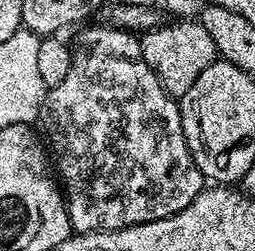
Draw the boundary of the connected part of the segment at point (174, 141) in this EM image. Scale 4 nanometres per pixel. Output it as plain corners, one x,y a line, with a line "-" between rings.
85,26
76,43
71,44
70,70
62,85
47,88
38,120
76,233
117,231
165,219
186,209
186,205
190,205
190,201
194,201
194,197
206,187
204,174
198,165
194,165
194,157
182,133
180,104
166,93
154,69
146,65
139,38
133,32
117,27
95,26

